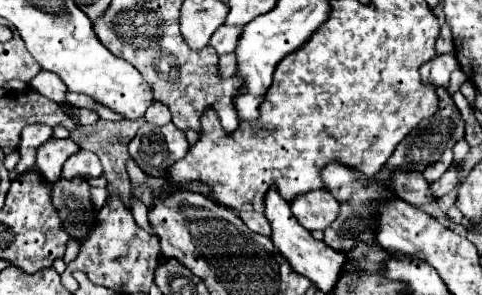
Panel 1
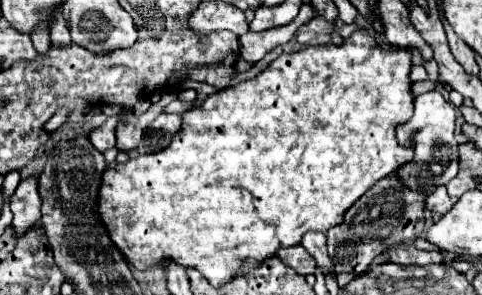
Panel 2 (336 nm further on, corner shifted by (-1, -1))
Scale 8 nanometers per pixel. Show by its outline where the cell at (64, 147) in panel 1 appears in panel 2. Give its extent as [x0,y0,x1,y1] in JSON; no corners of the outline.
[10,177,40,237]

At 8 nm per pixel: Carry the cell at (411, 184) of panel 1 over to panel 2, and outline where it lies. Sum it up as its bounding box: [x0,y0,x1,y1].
[426,187,454,215]

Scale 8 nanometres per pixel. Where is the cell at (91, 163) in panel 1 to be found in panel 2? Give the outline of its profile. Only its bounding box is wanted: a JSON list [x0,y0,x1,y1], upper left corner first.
[90,109,132,151]

